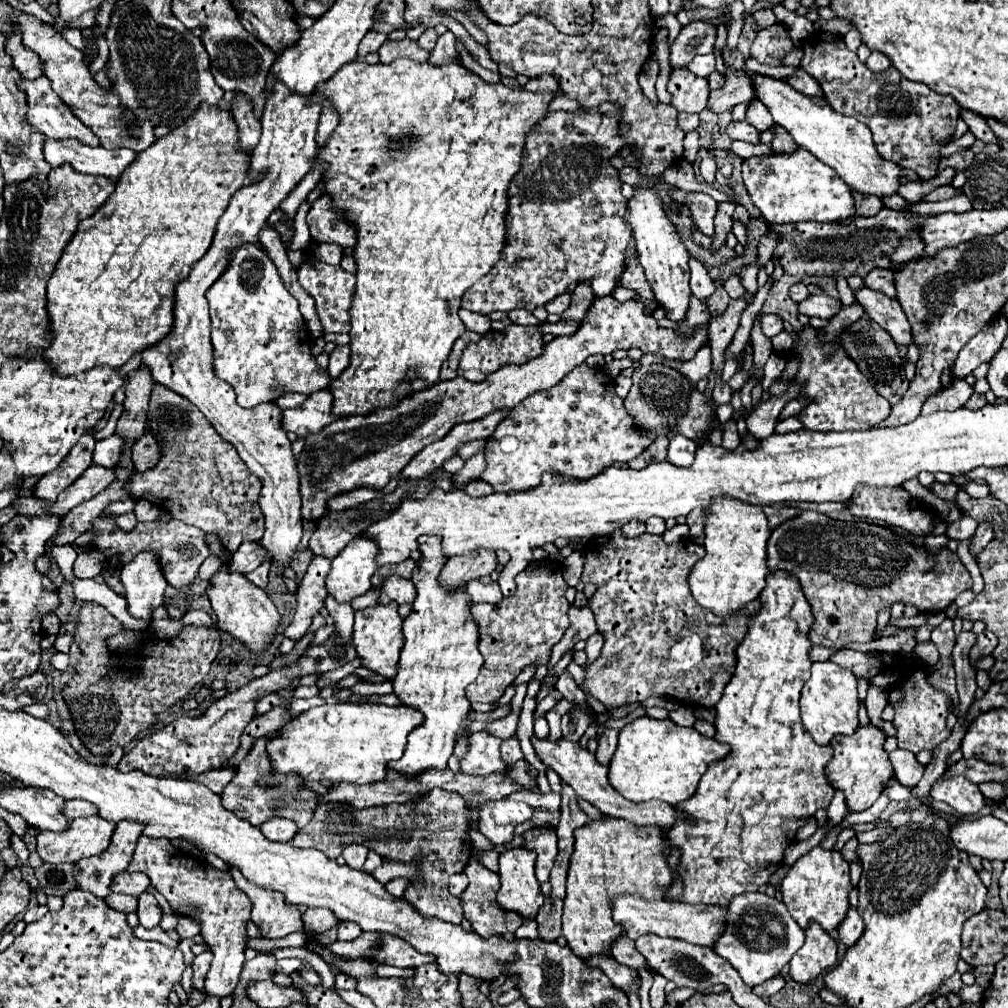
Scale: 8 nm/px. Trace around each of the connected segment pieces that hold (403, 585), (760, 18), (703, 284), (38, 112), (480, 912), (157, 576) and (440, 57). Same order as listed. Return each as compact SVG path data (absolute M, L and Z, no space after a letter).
M389 577L383 587L381 587L381 593L379 593L379 599L377 603L379 605L389 605L389 603L411 603L415 599L415 585L409 581L409 579L403 579L403 577Z
M773 9L757 11L757 13L753 13L753 17L755 17L755 21L759 23L759 27L767 27L767 25L777 23L777 19L775 19L775 15L773 15Z
M691 257L689 259L689 267L691 267L691 291L693 291L693 295L697 299L701 299L701 301L709 299L715 293L715 289L717 289L715 281L709 277L707 269L697 259Z
M47 77L23 79L19 89L27 95L27 121L29 125L51 139L77 139L85 145L99 147L97 137L73 115L57 93L53 93Z
M471 859L469 865L465 867L465 875L469 877L469 887L465 889L461 897L461 905L465 911L465 919L471 923L473 931L481 937L493 937L493 935L505 935L509 931L517 931L523 919L517 913L505 911L497 905L497 889L499 889L499 875L485 869L479 861Z
M149 551L137 553L137 559L129 561L129 565L123 565L121 581L125 585L129 613L137 619L151 621L151 611L163 605L167 587L157 555Z
M447 31L437 39L437 45L431 51L429 63L445 65L445 63L451 63L451 61L459 61L459 53L455 51L455 35L451 31Z

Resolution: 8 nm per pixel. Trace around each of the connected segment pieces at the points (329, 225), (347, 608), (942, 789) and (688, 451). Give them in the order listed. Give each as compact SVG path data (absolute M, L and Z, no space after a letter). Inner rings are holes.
M321 195L311 205L311 211L307 215L307 223L311 229L313 241L335 243L345 249L355 247L357 233L355 233L353 225L349 225L349 221L345 221L341 217L341 213L337 213L337 209L333 207L333 201L329 201L329 197Z
M327 595L325 607L327 607L329 615L335 619L337 633L339 633L343 639L349 639L349 637L353 635L353 609L351 609L351 605L333 601L333 597Z
M943 777L931 787L931 797L955 809L957 815L975 815L985 807L979 787L965 777Z
M675 435L675 437L671 437L669 449L667 449L667 461L677 467L689 467L693 463L695 449L697 449L697 445L691 439L687 439L683 435Z

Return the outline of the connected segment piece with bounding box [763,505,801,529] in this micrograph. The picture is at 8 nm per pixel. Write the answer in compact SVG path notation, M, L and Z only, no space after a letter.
M767 505L767 507L763 507L763 511L765 511L767 519L769 519L769 527L771 529L781 525L789 517L795 517L797 513L801 513L799 507L783 507L783 505Z

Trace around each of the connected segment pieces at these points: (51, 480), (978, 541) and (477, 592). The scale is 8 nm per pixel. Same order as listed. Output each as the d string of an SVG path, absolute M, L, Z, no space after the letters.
M89 431L77 441L69 457L53 473L41 477L41 481L33 491L33 497L39 501L55 503L57 495L65 491L77 477L81 477L81 473L93 463L93 447L95 447L95 439L93 439L93 431Z
M981 523L975 531L975 537L973 537L973 545L971 545L971 553L977 555L979 549L983 549L989 541L993 539L993 529L989 523Z
M479 577L467 583L467 593L473 603L499 603L503 599L499 585L491 577Z

